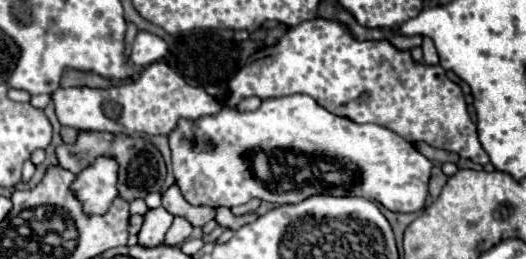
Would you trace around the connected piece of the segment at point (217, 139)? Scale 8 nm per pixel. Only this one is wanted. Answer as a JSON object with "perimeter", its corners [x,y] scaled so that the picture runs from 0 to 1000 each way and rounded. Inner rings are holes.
{"perimeter":[[[584,363],[508,378],[508,386],[500,386],[500,402],[485,432],[454,432],[447,417],[424,417],[416,440],[390,448],[390,456],[378,456],[371,471],[340,463],[337,494],[321,517],[321,564],[325,564],[325,610],[329,610],[329,680],[333,680],[337,710],[340,710],[344,749],[352,757],[352,772],[359,788],[367,788],[367,795],[401,795],[401,803],[416,803],[416,795],[443,803],[443,795],[473,780],[477,764],[496,764],[496,772],[527,780],[527,788],[561,788],[561,780],[572,780],[572,772],[580,772],[580,764],[587,764],[595,749],[629,749],[629,757],[690,757],[690,764],[702,764],[702,772],[717,772],[743,819],[793,819],[793,811],[800,811],[808,795],[812,710],[816,710],[816,680],[819,680],[819,649],[823,649],[819,618],[812,618],[781,548],[774,548],[759,517],[743,510],[740,494],[728,494],[728,486],[717,486],[717,479],[675,479],[663,456],[644,456],[644,448],[622,432],[614,409],[606,409]],[[637,618],[644,618],[652,656],[663,656],[671,672],[671,687],[667,687],[667,703],[660,718],[641,710]]]}

